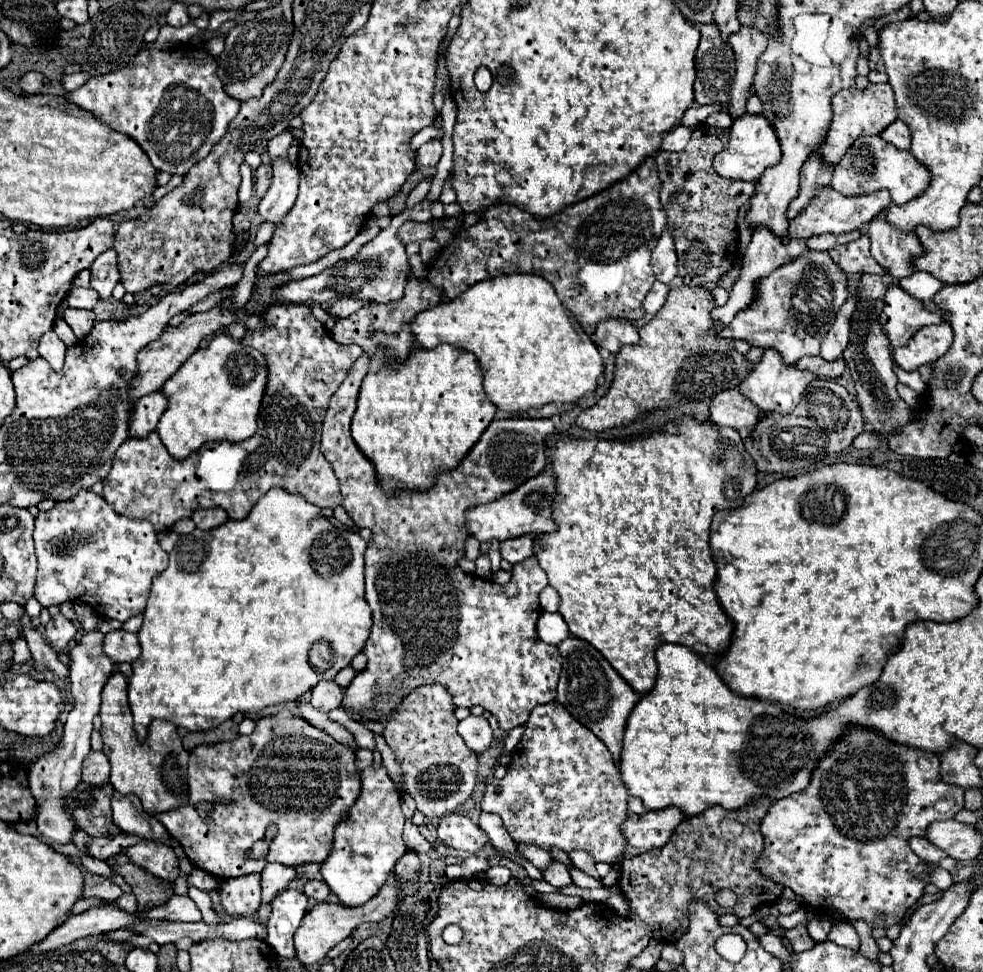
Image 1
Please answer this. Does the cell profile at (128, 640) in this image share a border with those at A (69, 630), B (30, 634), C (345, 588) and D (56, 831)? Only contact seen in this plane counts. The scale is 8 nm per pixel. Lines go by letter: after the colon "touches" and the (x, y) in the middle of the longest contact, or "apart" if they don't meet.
A: apart
B: apart
C: touches (140, 649)
D: touches (104, 652)

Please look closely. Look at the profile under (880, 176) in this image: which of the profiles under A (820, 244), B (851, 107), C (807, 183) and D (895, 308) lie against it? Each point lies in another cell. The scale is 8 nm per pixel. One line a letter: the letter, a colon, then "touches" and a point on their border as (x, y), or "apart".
A: apart
B: touches (852, 145)
C: touches (831, 177)
D: apart

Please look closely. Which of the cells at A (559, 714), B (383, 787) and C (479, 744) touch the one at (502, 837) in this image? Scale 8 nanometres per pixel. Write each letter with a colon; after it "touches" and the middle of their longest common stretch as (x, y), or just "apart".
A: touches (502, 822)
B: apart
C: apart

